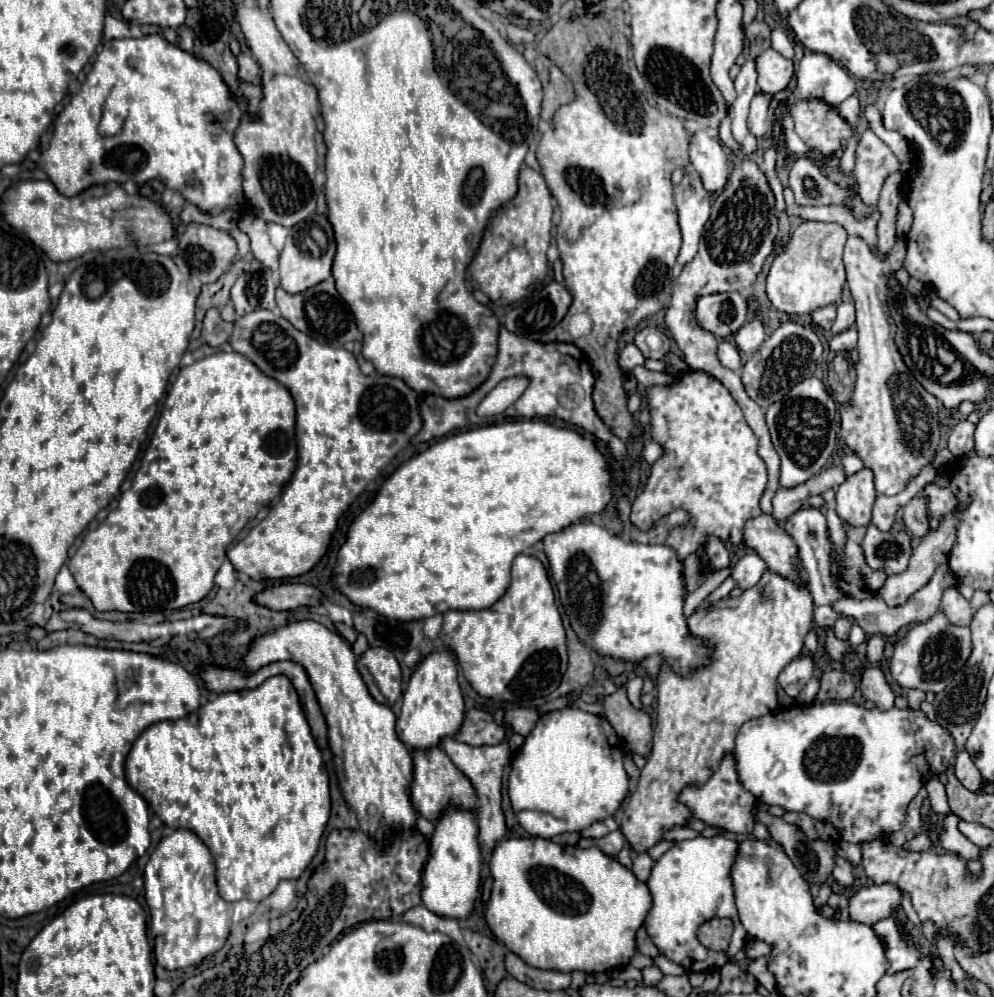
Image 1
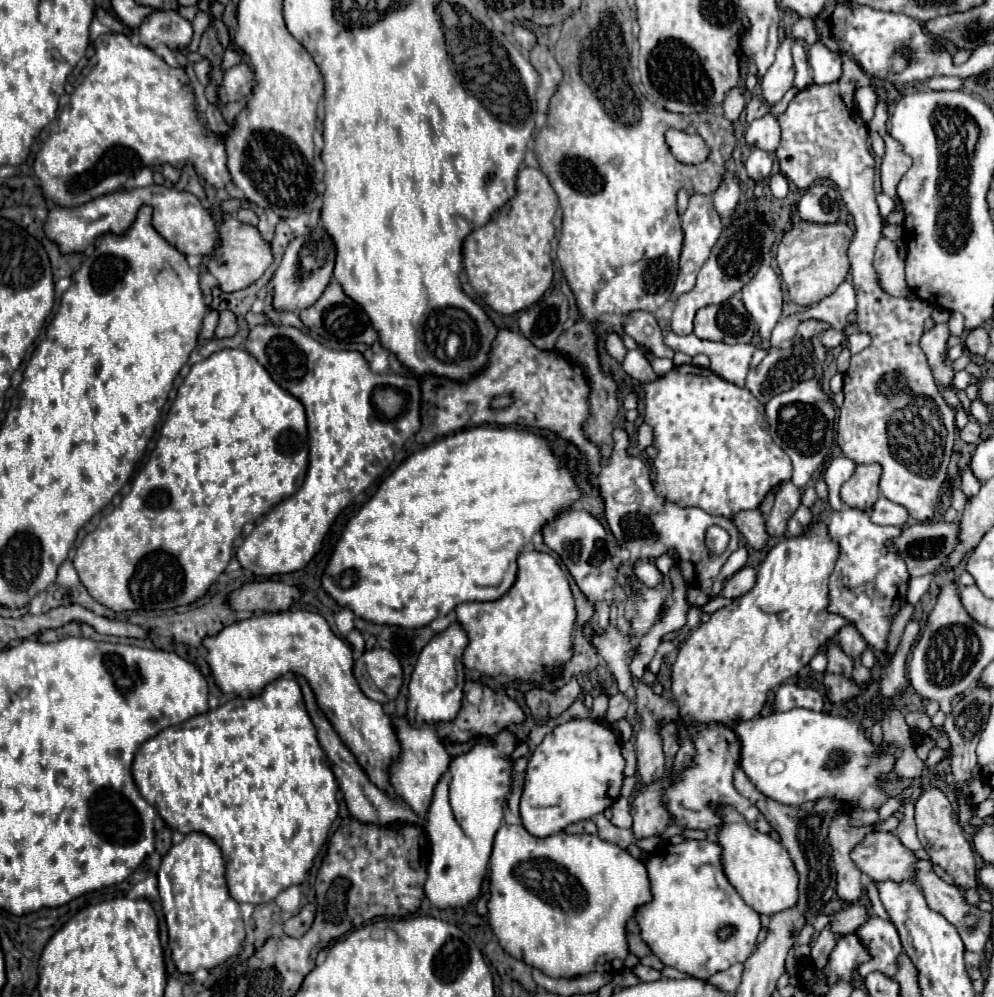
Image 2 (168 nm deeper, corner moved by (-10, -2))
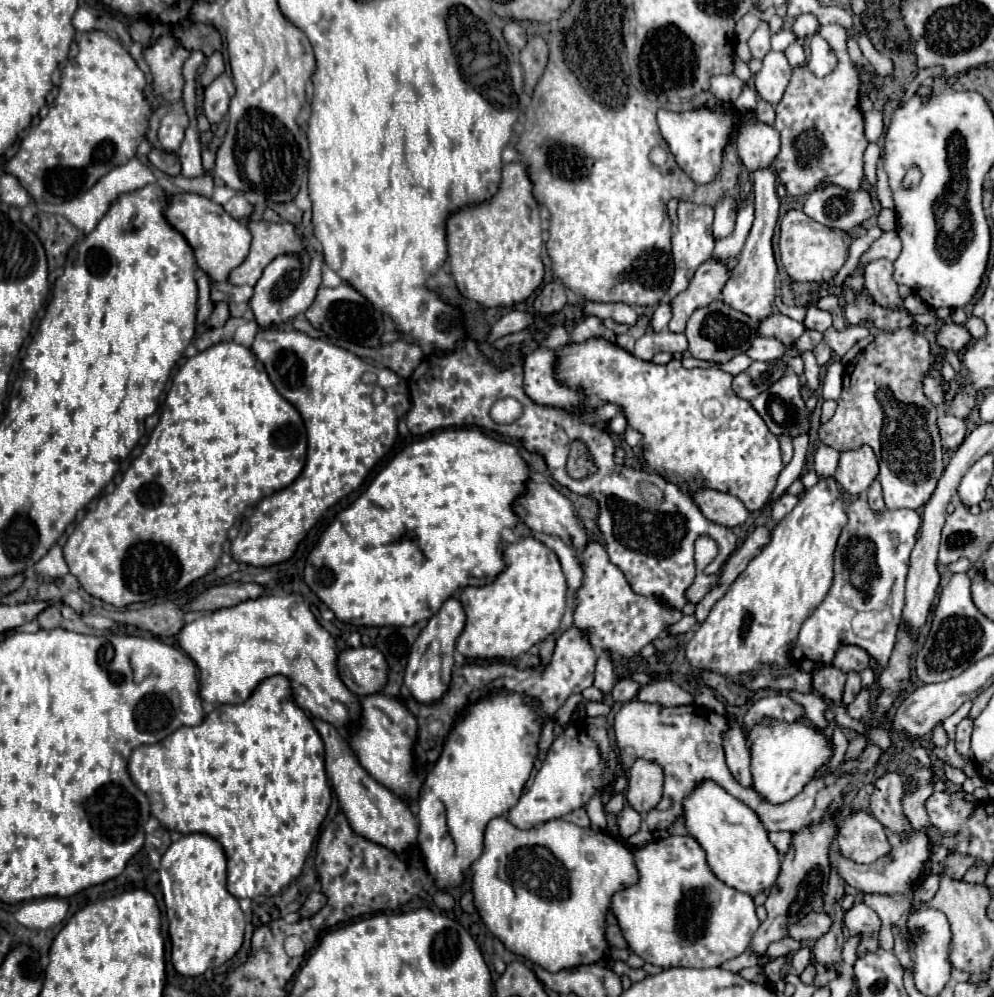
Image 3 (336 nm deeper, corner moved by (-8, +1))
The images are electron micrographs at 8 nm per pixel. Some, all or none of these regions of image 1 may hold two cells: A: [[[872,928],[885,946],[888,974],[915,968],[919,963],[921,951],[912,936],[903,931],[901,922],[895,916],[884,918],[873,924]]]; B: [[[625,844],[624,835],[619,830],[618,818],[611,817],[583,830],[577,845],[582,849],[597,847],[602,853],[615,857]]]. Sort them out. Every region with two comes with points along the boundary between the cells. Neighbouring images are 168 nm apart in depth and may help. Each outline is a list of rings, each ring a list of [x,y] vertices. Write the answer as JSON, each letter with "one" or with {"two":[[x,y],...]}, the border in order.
{"A":"one","B":{"two":[[618,829],[602,837],[581,837]]}}

